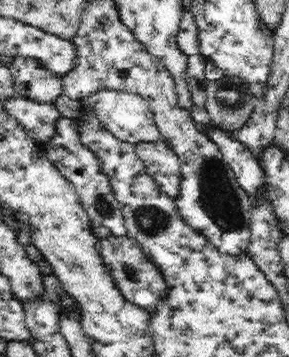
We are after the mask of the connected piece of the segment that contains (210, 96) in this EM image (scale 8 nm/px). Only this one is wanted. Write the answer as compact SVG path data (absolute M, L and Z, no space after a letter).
M225 74L216 81L207 82L205 107L210 113L211 122L230 133L236 134L249 121L254 110L254 101L257 101L257 97L242 78Z

